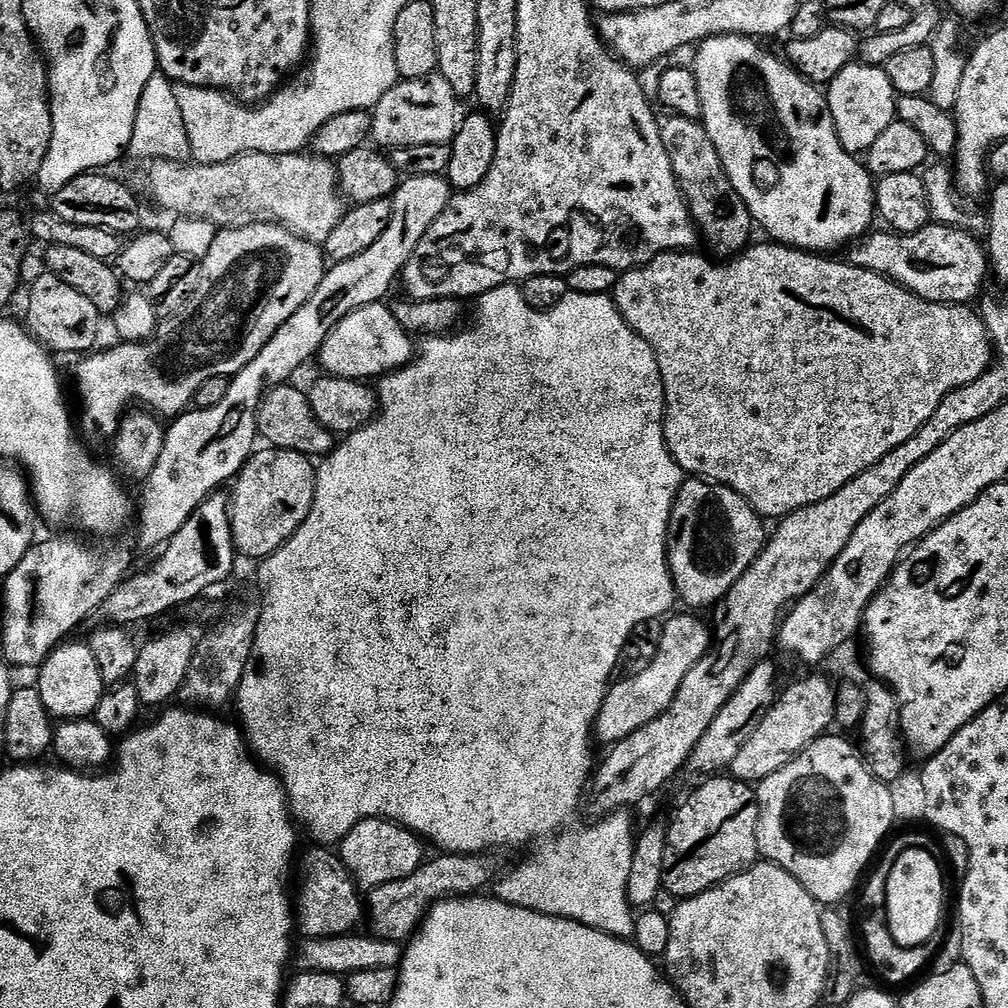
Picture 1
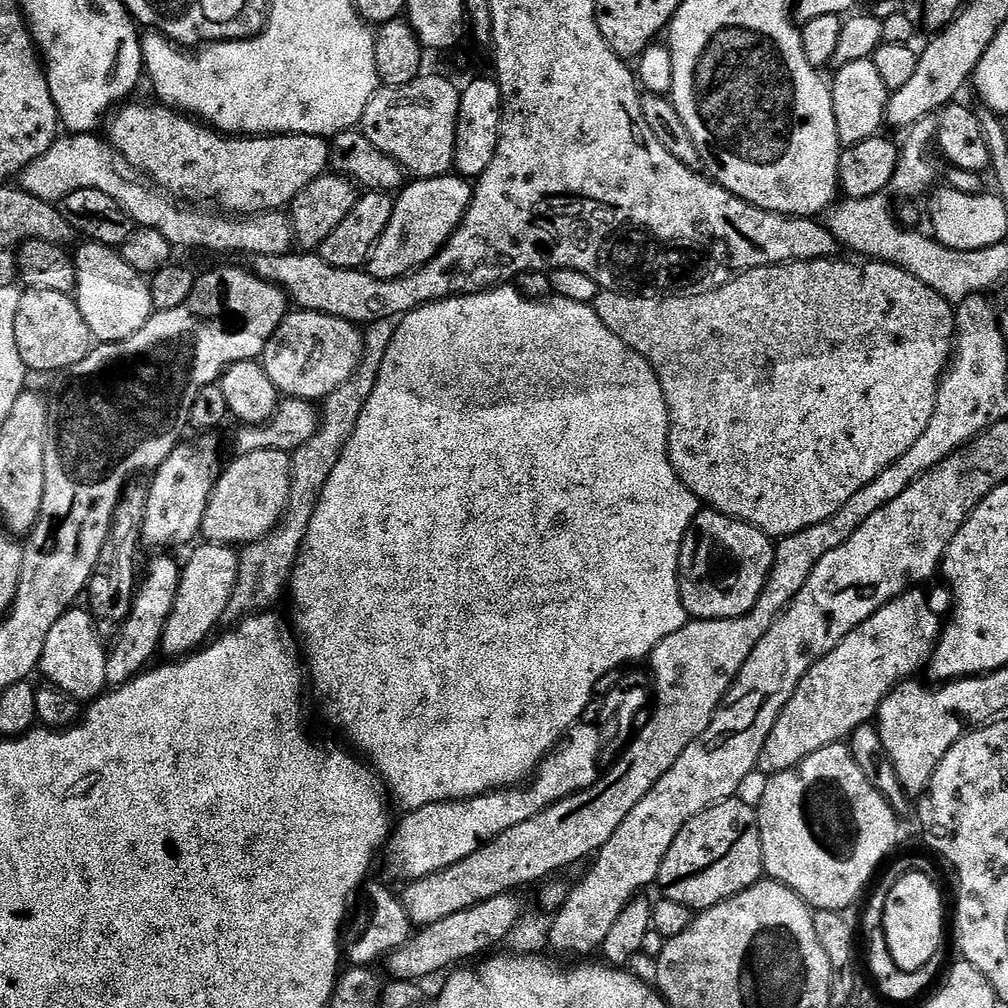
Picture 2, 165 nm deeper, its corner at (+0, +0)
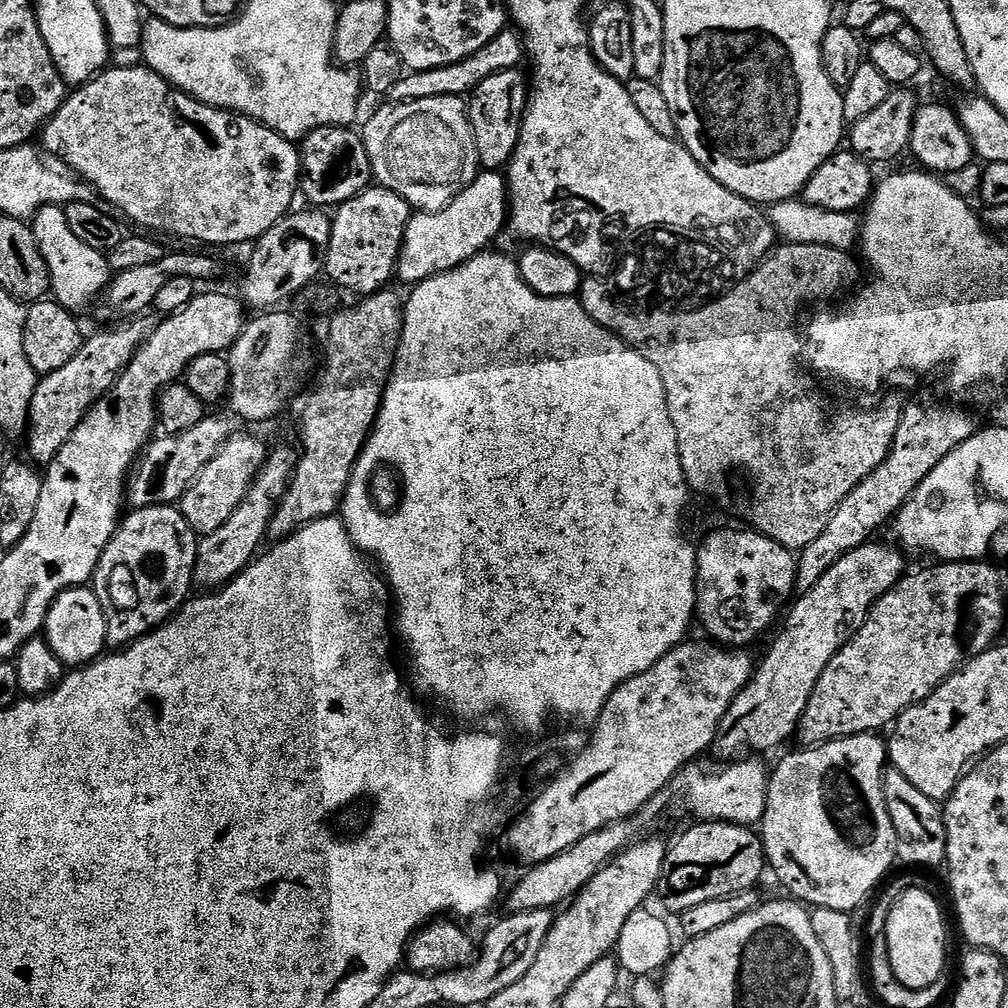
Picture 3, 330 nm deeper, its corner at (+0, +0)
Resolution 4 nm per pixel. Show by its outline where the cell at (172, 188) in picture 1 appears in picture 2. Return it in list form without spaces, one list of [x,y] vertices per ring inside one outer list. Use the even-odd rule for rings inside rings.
[[[96,134],[61,135],[52,143],[50,150],[46,150],[46,154],[42,154],[34,162],[30,162],[30,166],[24,168],[18,177],[19,187],[32,194],[34,198],[42,198],[54,205],[59,205],[67,196],[74,194],[74,190],[102,190],[102,194],[110,194],[110,198],[114,198],[114,202],[118,202],[118,206],[122,206],[122,210],[126,210],[126,214],[130,214],[139,227],[158,230],[158,234],[165,236],[166,242],[170,242],[177,249],[205,248],[208,252],[248,252],[249,257],[286,256],[293,251],[292,222],[283,211],[248,214],[243,218],[233,218],[228,214],[211,216],[208,212],[195,212],[192,209],[195,207],[185,206],[147,183],[144,185],[131,180],[124,173],[126,168],[119,152],[108,143],[107,139],[100,137],[99,140],[98,137],[99,135]]]

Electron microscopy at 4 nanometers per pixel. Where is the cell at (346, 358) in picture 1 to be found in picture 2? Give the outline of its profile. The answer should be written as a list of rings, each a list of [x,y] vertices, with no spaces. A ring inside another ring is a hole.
[[[292,310],[264,347],[262,367],[277,393],[320,402],[354,374],[363,356],[364,332],[357,325],[321,312]]]

